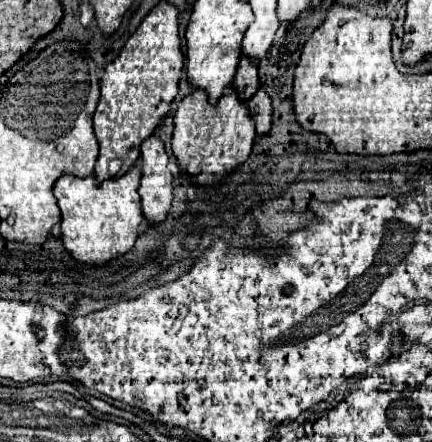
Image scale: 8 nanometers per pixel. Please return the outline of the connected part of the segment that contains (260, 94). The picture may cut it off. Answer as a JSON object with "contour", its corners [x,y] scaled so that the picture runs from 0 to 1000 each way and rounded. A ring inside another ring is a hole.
{"contour":[[[600,199],[595,213],[586,213],[586,222],[576,222],[572,240],[576,240],[581,262],[586,262],[586,271],[590,271],[595,303],[600,303],[600,308],[604,308],[604,303],[618,303],[623,290],[627,290],[627,249],[632,249],[623,213],[618,213],[609,199]]]}

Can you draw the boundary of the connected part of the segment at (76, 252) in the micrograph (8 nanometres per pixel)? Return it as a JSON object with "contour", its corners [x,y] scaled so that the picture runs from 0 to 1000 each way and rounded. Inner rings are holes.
{"contour":[[[308,376],[294,394],[238,407],[234,416],[225,416],[220,394],[197,403],[155,394],[127,412],[127,448],[141,471],[141,543],[174,588],[197,597],[243,597],[308,561],[331,498],[317,439],[322,407],[326,380]]]}

